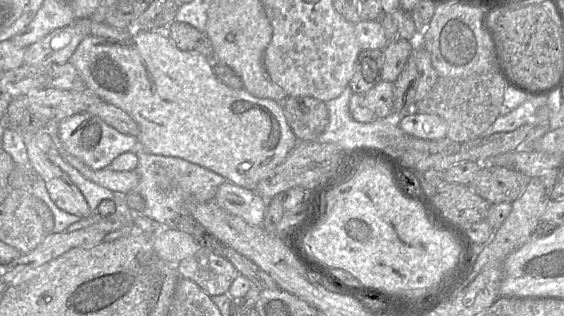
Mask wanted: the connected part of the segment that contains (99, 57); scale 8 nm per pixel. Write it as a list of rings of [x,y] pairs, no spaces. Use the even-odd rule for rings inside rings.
[[[134,27],[134,34],[126,40],[105,39],[89,35],[77,47],[69,62],[79,72],[87,90],[97,95],[101,100],[124,110],[136,121],[140,130],[139,136],[137,136],[137,150],[144,150],[156,155],[179,157],[219,174],[230,183],[255,191],[258,183],[282,163],[297,144],[297,138],[287,123],[282,104],[272,99],[255,97],[244,88],[228,87],[216,76],[211,59],[200,53],[180,50],[173,44],[166,31],[139,30]]]

